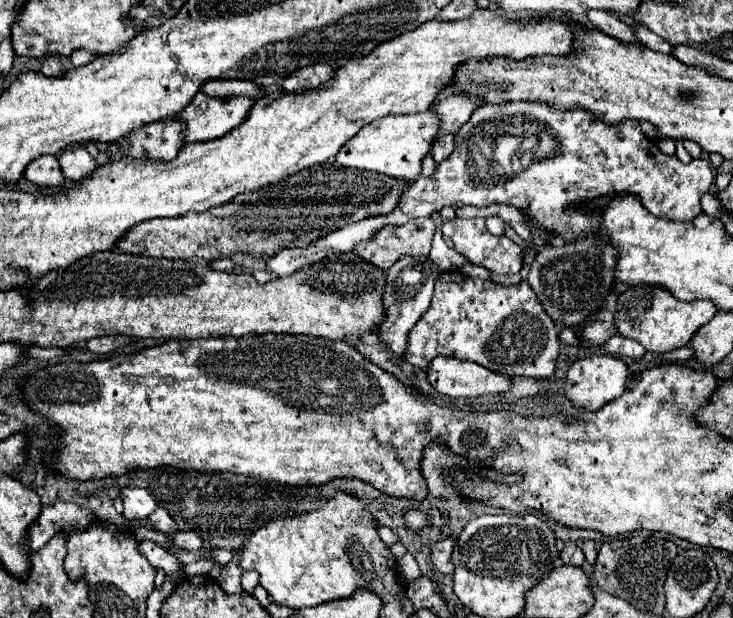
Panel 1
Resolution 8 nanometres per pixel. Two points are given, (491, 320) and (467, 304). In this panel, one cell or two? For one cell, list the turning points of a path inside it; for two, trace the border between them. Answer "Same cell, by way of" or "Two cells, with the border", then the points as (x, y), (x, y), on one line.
Same cell, by way of (474, 315)

